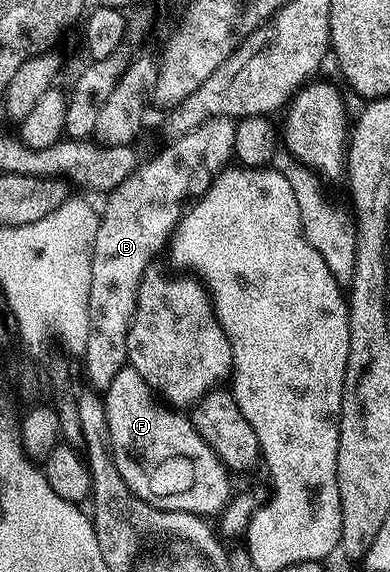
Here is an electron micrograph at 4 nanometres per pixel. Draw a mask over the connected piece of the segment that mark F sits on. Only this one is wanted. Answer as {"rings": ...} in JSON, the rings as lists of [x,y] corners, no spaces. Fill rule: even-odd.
{"rings":[[[124,366],[110,388],[103,391],[104,411],[106,420],[110,424],[110,444],[112,455],[122,472],[122,480],[130,488],[130,492],[137,494],[142,500],[146,500],[154,508],[159,510],[177,510],[187,514],[219,515],[233,497],[234,489],[228,483],[230,471],[227,466],[220,463],[218,457],[211,448],[202,440],[202,436],[196,431],[195,425],[183,418],[183,413],[169,408],[151,388],[138,376],[138,372],[132,366]]]}

